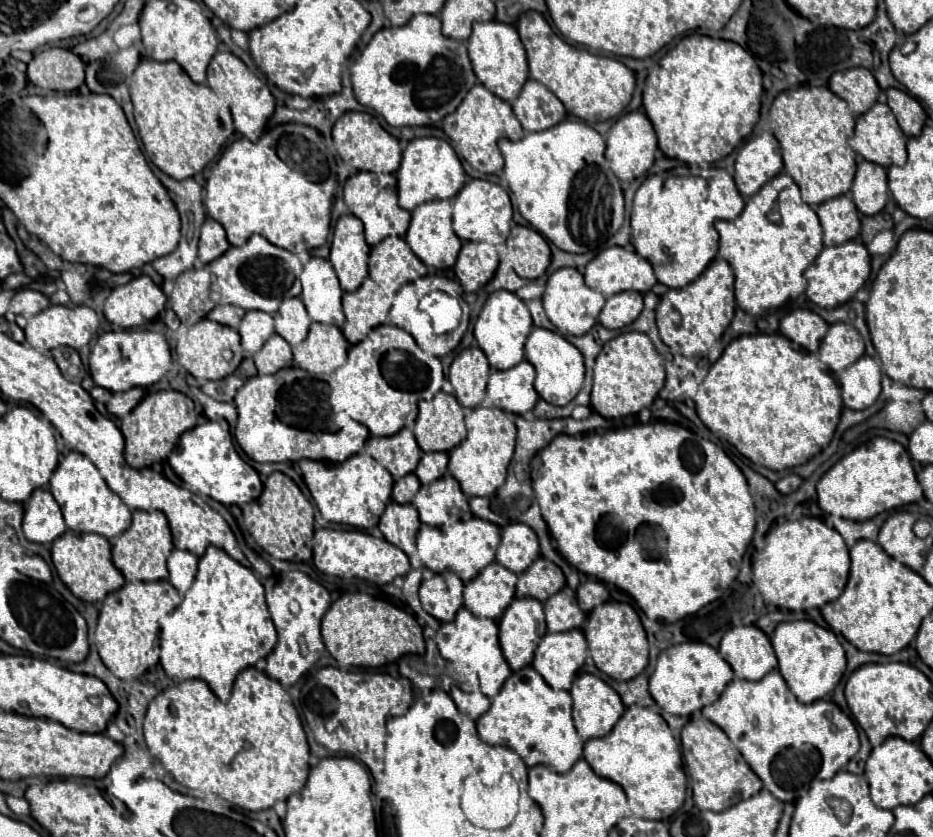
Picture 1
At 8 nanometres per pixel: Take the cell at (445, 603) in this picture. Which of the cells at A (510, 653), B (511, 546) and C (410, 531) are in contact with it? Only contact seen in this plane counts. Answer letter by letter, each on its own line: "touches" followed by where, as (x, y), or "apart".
A: apart
B: apart
C: apart

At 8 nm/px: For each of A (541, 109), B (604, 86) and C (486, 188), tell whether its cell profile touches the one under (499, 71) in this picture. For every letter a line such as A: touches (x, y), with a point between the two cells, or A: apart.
A: touches (520, 91)
B: touches (524, 50)
C: apart

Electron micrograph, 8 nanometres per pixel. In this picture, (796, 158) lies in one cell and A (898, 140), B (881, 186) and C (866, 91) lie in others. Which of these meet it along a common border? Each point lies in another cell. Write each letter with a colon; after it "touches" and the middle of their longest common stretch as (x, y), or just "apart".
A: touches (850, 137)
B: touches (854, 176)
C: touches (842, 99)

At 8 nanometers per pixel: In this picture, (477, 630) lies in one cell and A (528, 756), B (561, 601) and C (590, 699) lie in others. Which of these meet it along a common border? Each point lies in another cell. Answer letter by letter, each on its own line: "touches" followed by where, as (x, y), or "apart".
A: touches (503, 684)
B: apart
C: apart

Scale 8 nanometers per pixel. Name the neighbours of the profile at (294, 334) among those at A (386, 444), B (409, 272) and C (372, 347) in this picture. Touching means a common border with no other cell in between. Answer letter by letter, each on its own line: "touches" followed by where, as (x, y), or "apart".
A: apart
B: apart
C: apart

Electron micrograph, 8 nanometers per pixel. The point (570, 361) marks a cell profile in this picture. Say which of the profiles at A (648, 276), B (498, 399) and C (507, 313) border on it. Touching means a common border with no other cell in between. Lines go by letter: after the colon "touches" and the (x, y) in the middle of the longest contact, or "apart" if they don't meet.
A: apart
B: touches (534, 377)
C: touches (525, 342)

